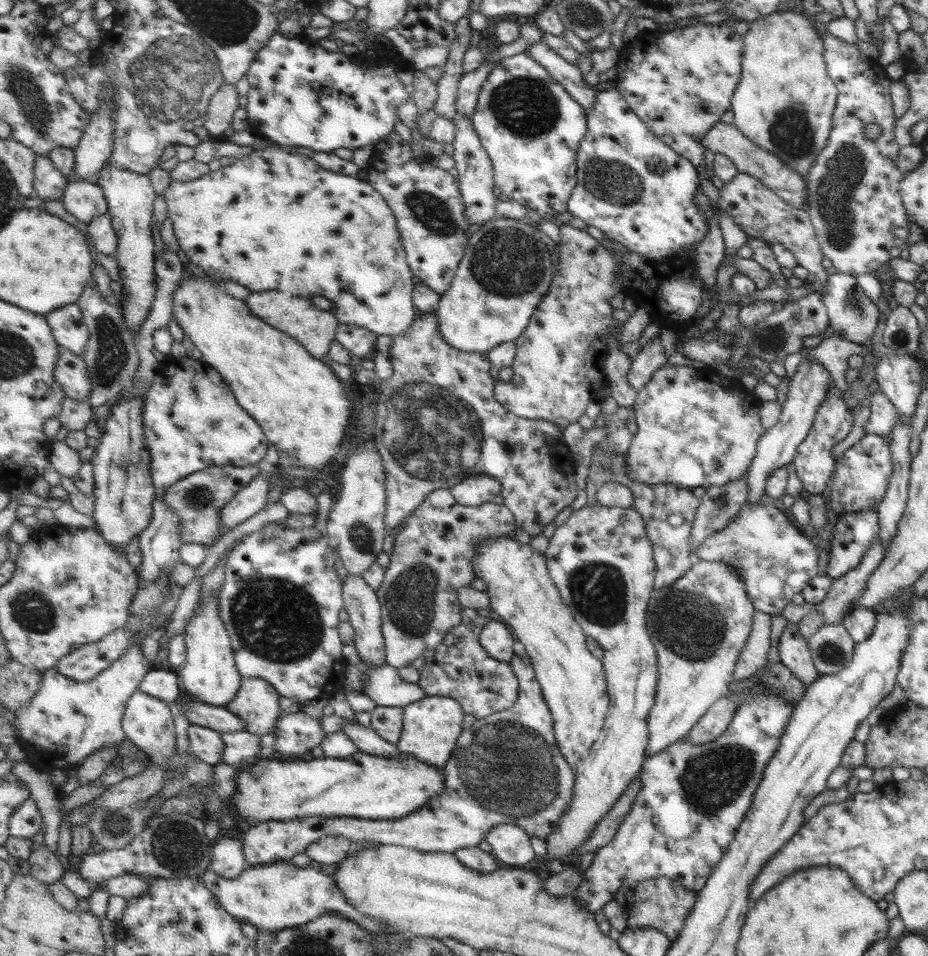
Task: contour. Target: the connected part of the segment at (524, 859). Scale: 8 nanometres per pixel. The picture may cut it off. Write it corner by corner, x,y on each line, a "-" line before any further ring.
500,824
489,831
486,841
492,847
491,854
503,865
523,866
535,860
531,835
522,826

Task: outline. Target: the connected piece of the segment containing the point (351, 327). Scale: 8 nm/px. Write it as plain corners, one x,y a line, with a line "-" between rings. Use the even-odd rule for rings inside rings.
340,323
336,340
348,350
353,361
361,361
375,355
377,333
357,324

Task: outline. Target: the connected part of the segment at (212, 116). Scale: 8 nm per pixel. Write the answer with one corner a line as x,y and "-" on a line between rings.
223,83
210,102
204,128
210,136
221,138
233,128
233,116
239,109
239,92
234,84

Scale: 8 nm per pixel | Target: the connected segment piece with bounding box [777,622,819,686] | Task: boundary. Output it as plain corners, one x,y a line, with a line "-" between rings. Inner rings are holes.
787,623
777,644
779,662
784,664
805,686
819,676
811,661
806,641
799,635
796,624

